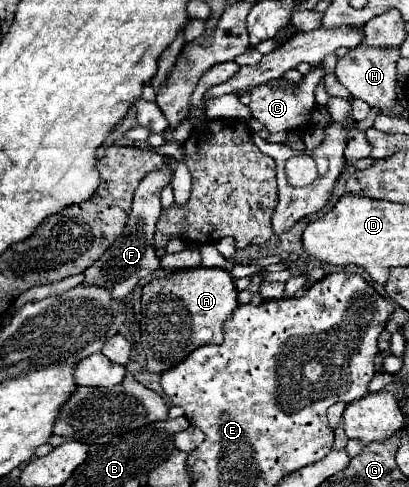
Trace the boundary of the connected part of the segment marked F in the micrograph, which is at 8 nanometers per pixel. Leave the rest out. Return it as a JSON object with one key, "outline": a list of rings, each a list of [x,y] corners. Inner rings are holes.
{"outline":[[[165,162],[161,168],[149,172],[137,186],[133,194],[133,206],[125,224],[125,232],[107,248],[107,252],[85,270],[85,284],[111,284],[111,294],[117,300],[123,300],[131,294],[131,290],[137,286],[137,282],[151,272],[155,272],[161,266],[161,260],[157,258],[157,250],[153,246],[155,238],[155,226],[161,214],[161,190],[171,182],[171,168]]]}

